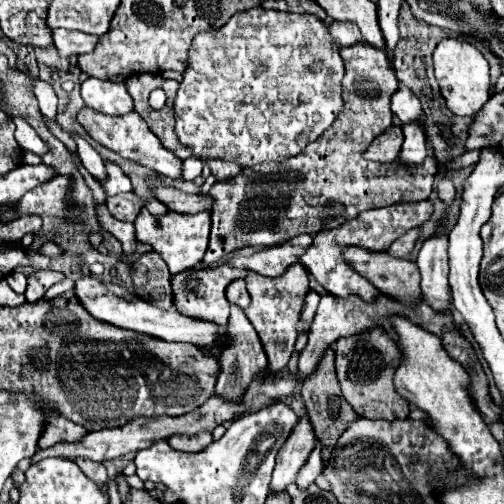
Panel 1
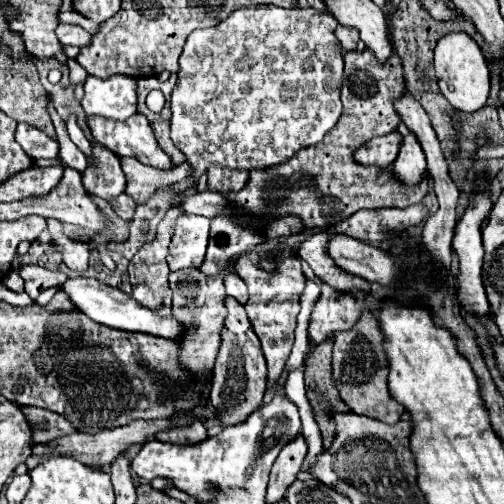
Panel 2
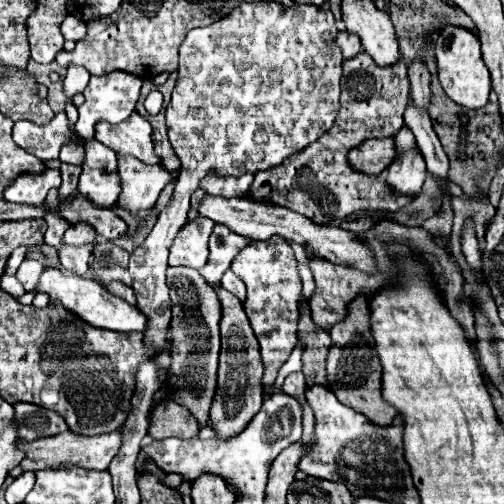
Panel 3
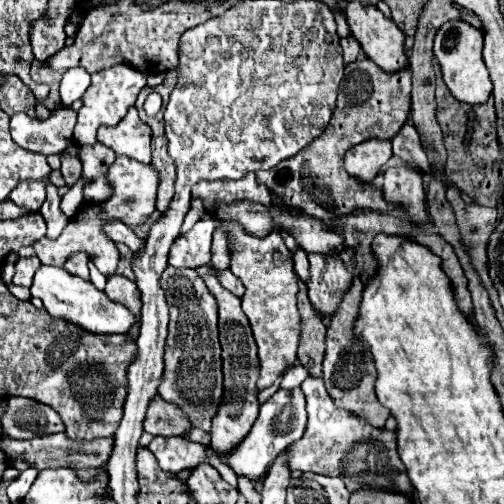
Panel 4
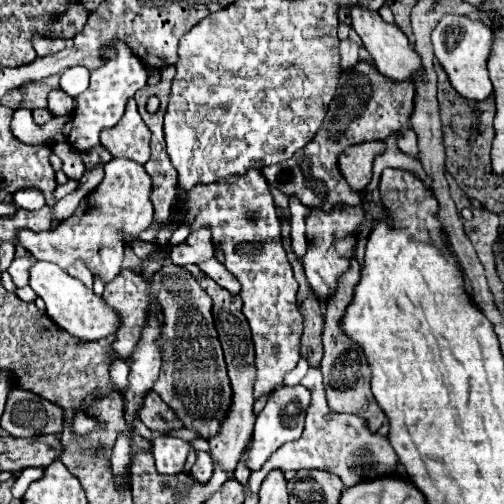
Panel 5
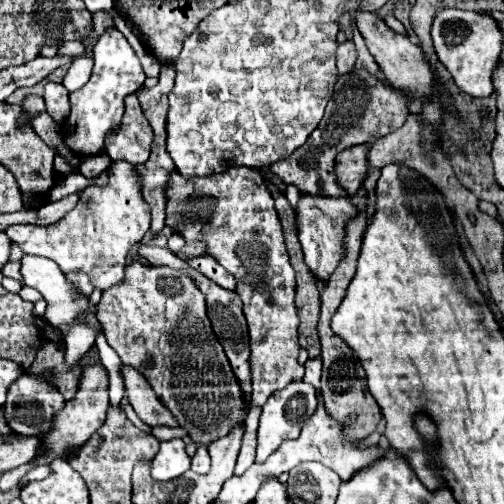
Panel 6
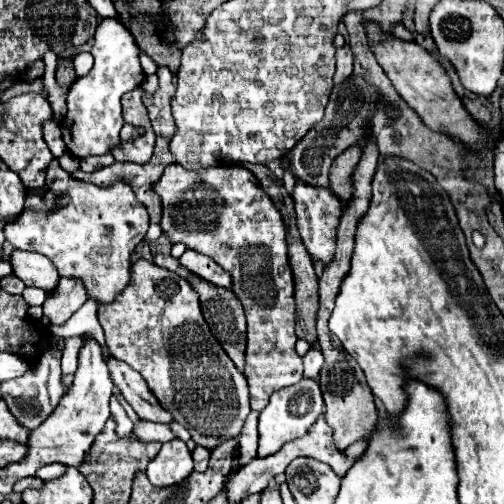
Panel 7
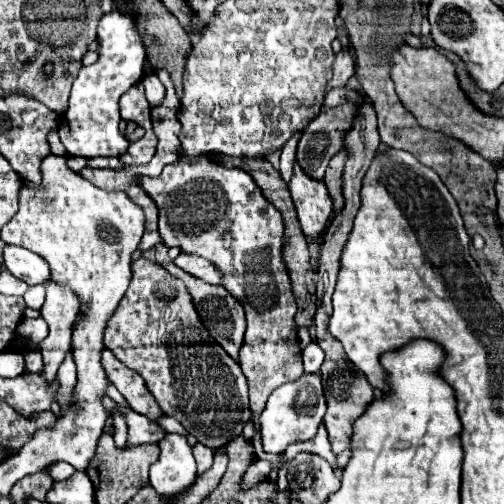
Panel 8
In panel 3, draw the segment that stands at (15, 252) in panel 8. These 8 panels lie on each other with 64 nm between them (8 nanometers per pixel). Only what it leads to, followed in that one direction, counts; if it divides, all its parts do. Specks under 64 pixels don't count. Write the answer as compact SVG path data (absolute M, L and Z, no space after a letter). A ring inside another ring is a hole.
M46 268L40 274L40 282L38 282L36 292L27 292L24 296L17 298L17 300L23 305L29 305L29 300L32 300L40 292L48 294L50 304L64 306L76 318L80 318L82 322L86 322L86 324L90 324L94 328L104 328L104 330L112 330L112 332L134 332L134 330L142 332L146 328L146 318L144 318L144 314L136 306L130 306L128 302L112 296L96 280L82 278L82 276L70 276L70 274L64 274L58 268Z

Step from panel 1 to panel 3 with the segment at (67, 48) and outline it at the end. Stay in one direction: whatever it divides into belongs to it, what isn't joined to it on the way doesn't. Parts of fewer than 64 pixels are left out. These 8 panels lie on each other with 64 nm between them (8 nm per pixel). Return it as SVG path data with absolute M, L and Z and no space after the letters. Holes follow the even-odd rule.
M66 16L60 30L62 30L62 34L64 34L66 40L78 42L78 40L82 40L82 36L86 32L86 24L82 20L78 20L76 16Z

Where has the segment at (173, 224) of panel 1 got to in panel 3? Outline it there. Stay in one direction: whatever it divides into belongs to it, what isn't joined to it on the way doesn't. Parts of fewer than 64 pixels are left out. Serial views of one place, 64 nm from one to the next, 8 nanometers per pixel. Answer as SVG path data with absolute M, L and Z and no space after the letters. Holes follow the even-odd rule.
M196 218L188 222L176 236L168 257L171 267L185 266L200 270L208 262L208 238L214 222L208 218Z

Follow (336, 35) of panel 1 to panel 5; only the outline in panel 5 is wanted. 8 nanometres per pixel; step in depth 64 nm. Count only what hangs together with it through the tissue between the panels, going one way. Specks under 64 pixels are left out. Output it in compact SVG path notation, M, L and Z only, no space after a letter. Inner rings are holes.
M352 40L340 42L340 68L348 70L358 62L358 44Z

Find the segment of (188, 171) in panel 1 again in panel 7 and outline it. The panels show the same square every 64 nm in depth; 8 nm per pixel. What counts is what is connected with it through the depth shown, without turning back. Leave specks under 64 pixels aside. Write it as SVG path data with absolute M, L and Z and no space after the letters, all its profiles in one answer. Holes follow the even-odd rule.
M58 158L46 168L44 198L52 200L52 206L32 208L24 204L16 220L4 226L6 240L14 248L44 254L56 266L60 278L80 280L88 298L96 300L98 306L112 304L130 282L130 256L148 230L146 208L132 196L128 184L118 180L110 188L98 188L76 180L58 164ZM64 198L68 198L68 204L60 206Z

